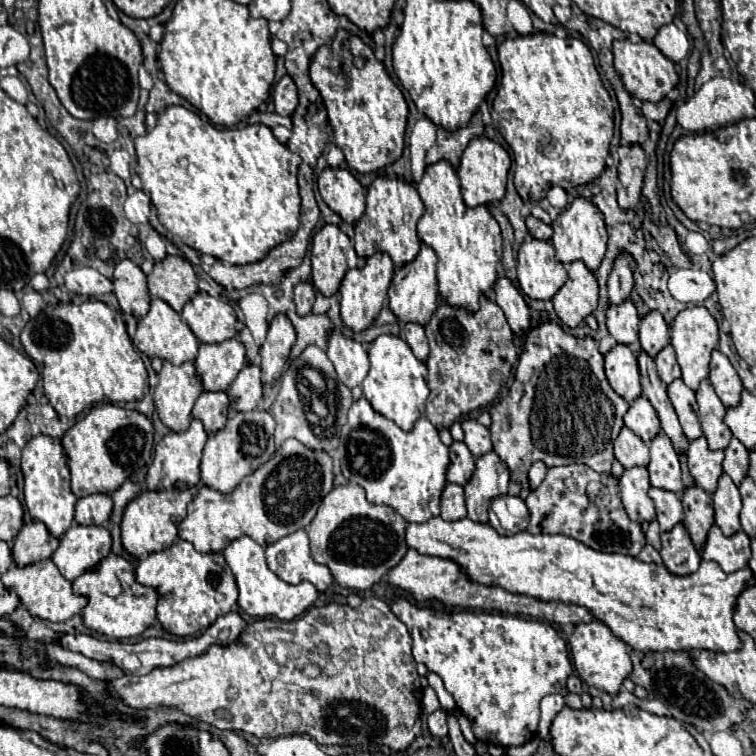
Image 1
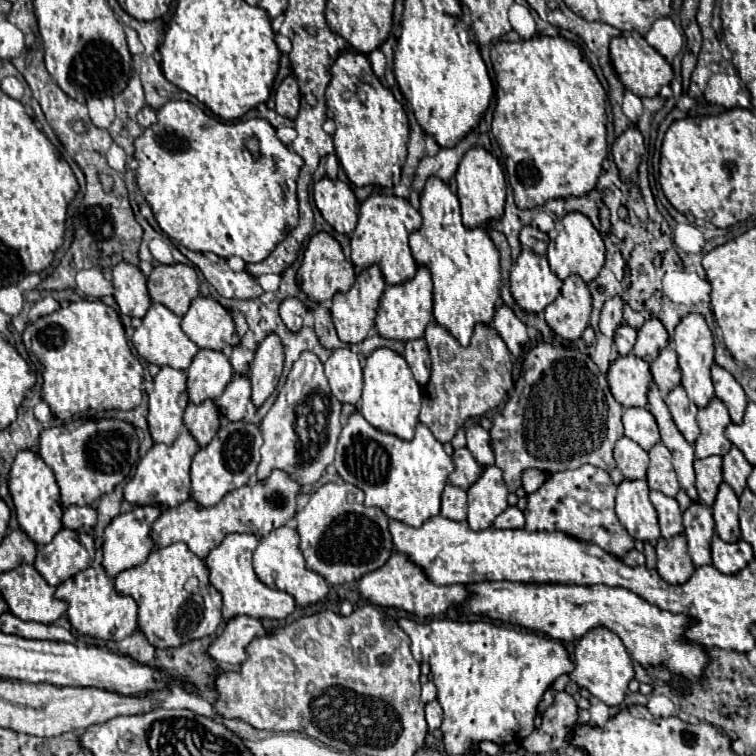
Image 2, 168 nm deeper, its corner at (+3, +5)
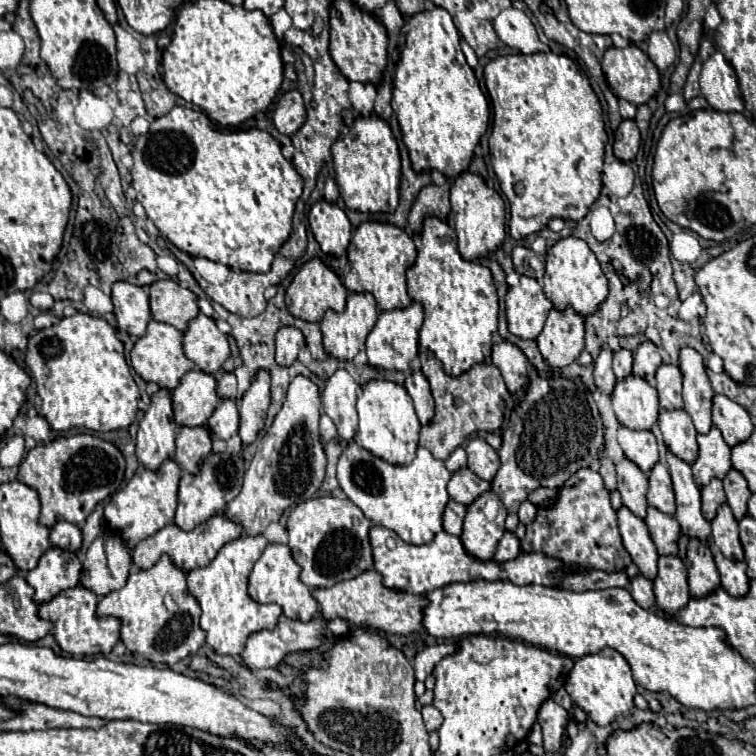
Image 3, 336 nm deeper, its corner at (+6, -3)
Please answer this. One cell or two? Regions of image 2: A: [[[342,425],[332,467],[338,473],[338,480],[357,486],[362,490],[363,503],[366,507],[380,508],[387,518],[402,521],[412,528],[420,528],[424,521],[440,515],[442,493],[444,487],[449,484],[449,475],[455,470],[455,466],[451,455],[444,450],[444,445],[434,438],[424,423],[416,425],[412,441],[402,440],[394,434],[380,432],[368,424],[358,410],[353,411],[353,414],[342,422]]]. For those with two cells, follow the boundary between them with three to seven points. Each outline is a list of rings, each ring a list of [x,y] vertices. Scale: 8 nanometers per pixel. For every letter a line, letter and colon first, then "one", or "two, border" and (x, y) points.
A: one

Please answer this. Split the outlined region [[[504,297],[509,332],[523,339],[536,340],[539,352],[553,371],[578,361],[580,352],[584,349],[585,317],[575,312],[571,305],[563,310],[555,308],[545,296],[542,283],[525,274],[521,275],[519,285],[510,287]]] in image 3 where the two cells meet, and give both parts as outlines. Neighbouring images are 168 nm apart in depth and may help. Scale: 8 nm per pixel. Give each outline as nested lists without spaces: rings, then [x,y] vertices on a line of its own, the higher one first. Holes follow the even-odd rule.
[[[522,274],[519,285],[510,287],[504,297],[509,332],[523,339],[536,340],[549,311],[554,308],[543,292],[542,283]]]
[[[571,305],[563,310],[551,308],[536,341],[539,352],[553,371],[578,361],[584,349],[585,332],[585,317]]]

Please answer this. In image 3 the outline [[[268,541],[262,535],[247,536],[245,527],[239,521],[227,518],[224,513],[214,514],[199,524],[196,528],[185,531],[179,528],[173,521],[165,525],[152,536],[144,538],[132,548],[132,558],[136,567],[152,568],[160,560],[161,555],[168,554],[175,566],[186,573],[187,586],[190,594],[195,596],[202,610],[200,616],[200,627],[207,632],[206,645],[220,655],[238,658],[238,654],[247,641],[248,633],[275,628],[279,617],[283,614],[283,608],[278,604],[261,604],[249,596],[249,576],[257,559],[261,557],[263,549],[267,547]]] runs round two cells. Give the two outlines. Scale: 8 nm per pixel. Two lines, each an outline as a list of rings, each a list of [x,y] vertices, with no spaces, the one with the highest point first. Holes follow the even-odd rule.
[[[224,513],[214,514],[203,524],[199,524],[196,528],[188,531],[182,530],[178,524],[174,524],[172,521],[152,536],[138,542],[132,548],[132,558],[136,567],[147,569],[152,568],[160,560],[161,555],[168,554],[175,566],[181,568],[183,572],[189,573],[191,570],[196,570],[196,568],[207,566],[225,544],[238,540],[244,535],[245,527],[243,524],[227,518]]]
[[[244,535],[244,537],[238,540],[233,540],[233,542],[225,544],[207,566],[202,566],[201,568],[196,568],[196,570],[191,570],[191,572],[186,573],[187,586],[190,594],[195,596],[202,610],[200,627],[207,632],[206,645],[220,655],[238,658],[238,654],[240,654],[244,643],[247,641],[248,633],[275,628],[277,622],[279,622],[279,617],[283,614],[283,608],[278,606],[278,604],[261,604],[253,600],[248,592],[251,570],[253,570],[257,559],[261,557],[263,549],[267,547],[267,543],[268,541],[262,535]]]

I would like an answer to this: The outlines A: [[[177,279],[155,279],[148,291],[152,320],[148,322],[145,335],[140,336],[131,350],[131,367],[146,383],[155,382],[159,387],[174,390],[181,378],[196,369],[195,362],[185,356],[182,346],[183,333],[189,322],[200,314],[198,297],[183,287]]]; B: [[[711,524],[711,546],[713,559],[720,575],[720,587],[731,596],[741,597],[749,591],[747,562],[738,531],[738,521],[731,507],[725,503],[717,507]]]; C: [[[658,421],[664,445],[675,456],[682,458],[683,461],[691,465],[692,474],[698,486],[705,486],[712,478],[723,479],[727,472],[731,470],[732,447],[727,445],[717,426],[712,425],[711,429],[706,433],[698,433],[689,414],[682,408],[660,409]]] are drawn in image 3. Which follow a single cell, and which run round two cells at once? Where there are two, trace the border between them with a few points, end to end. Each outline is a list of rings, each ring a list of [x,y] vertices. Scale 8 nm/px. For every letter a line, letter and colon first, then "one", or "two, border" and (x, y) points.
A: two, border (152, 319), (164, 321), (183, 332)
B: two, border (713, 548), (717, 548), (726, 557), (743, 561)
C: two, border (698, 433), (695, 436), (698, 450), (692, 465)

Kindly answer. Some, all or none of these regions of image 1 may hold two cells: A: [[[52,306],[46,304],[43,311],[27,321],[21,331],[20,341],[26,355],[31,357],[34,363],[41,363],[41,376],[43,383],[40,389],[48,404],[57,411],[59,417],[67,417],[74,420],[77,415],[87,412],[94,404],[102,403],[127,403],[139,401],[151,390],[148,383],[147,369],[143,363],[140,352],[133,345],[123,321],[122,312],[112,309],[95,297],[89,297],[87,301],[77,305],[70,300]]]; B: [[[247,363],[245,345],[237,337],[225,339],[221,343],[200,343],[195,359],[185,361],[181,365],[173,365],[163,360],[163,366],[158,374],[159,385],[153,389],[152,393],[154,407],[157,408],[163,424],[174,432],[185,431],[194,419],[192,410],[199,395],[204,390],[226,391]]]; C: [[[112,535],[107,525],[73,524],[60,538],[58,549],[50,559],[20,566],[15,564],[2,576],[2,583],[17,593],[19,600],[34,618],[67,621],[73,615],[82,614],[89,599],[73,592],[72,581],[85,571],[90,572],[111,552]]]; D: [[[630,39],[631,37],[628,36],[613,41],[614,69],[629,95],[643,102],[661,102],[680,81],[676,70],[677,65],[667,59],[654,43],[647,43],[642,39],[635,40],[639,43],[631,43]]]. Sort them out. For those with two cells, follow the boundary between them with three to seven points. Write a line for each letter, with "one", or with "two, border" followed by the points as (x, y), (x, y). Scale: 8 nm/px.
A: one
B: two, border (194, 360), (196, 374), (200, 378), (204, 389)
C: two, border (50, 558), (58, 570), (71, 581)
D: one

